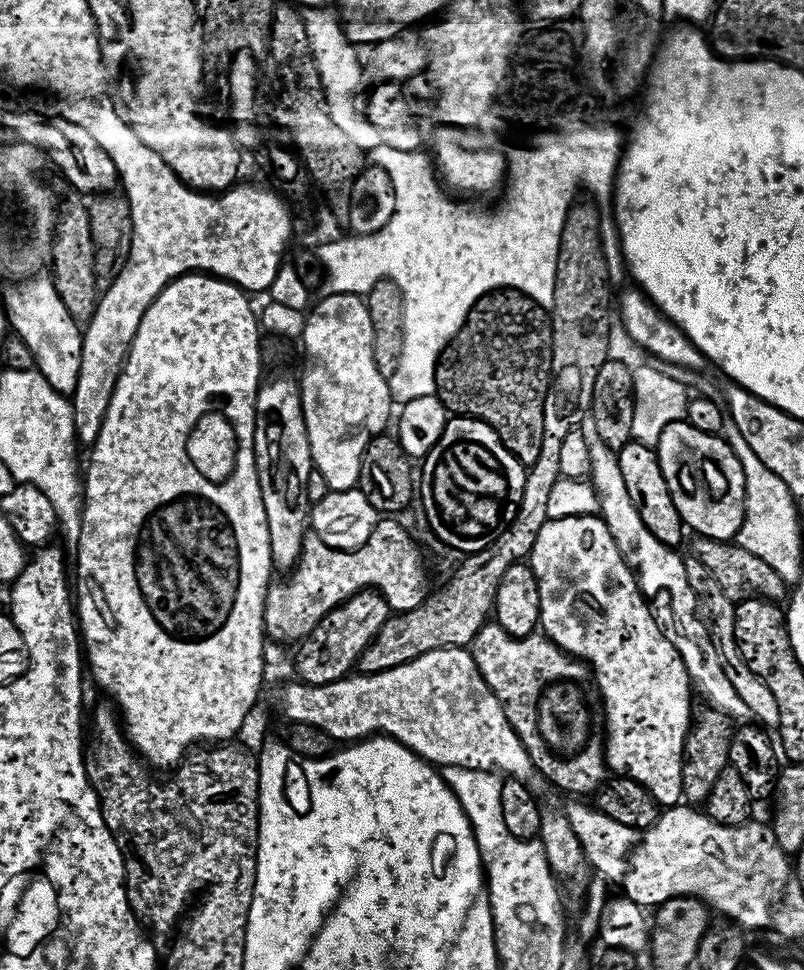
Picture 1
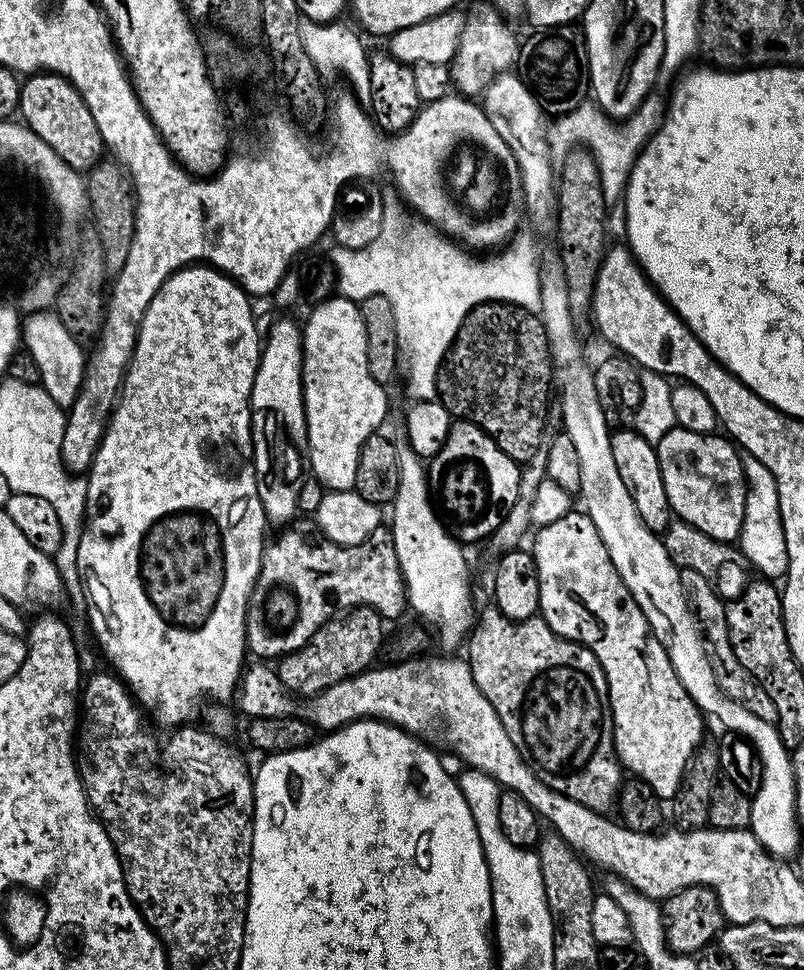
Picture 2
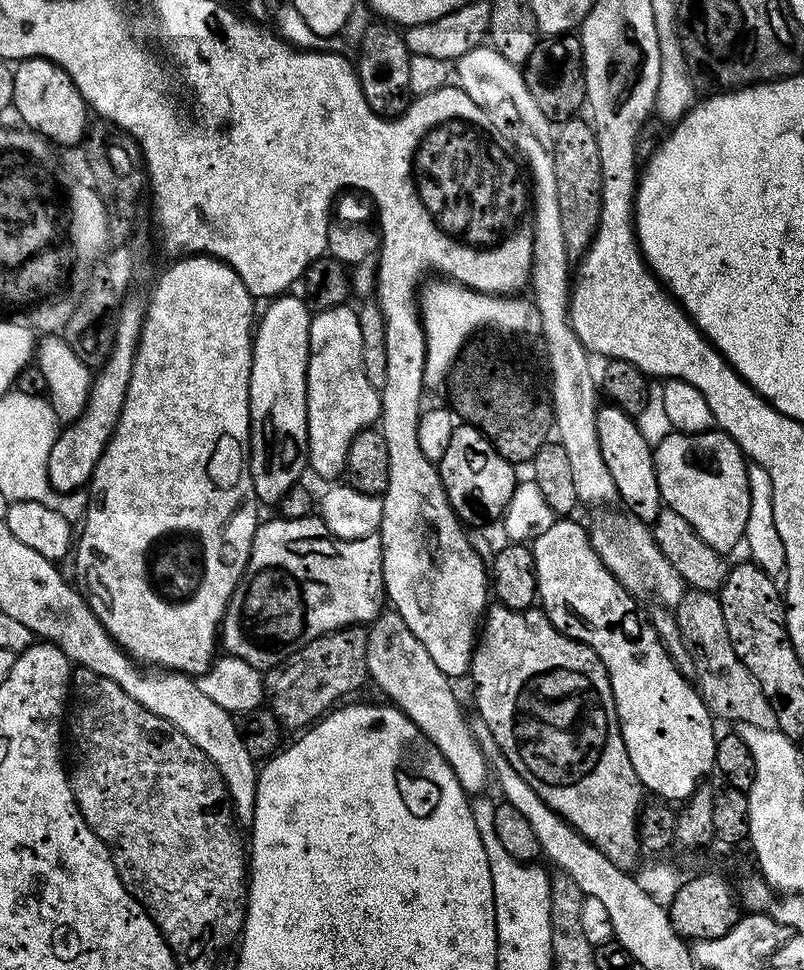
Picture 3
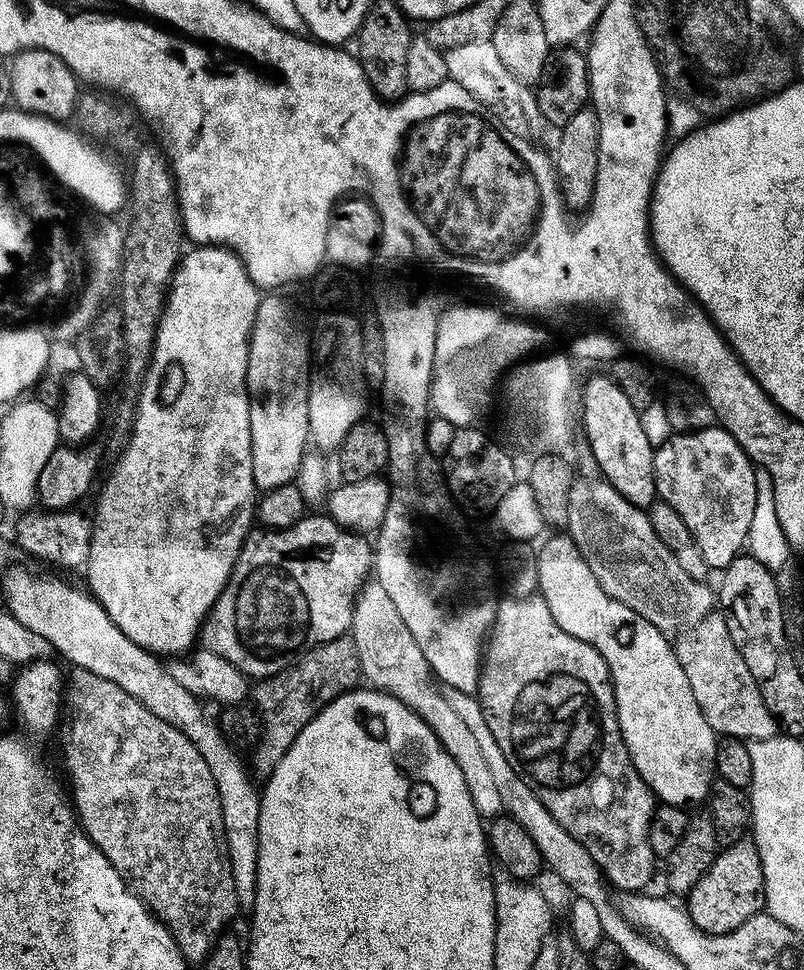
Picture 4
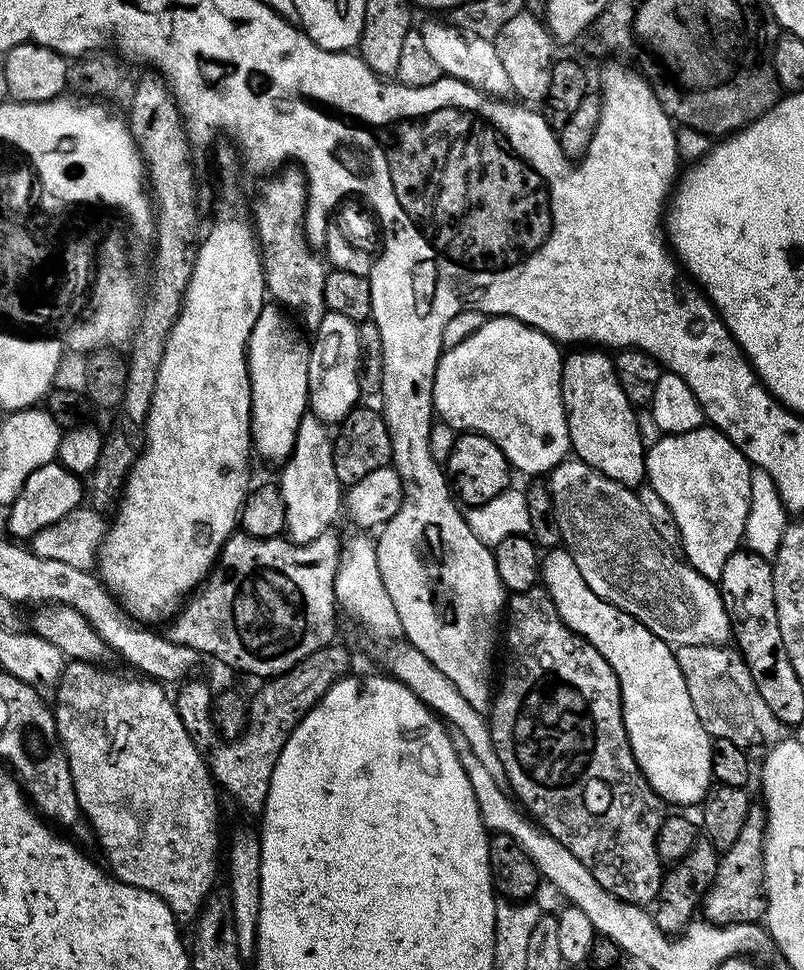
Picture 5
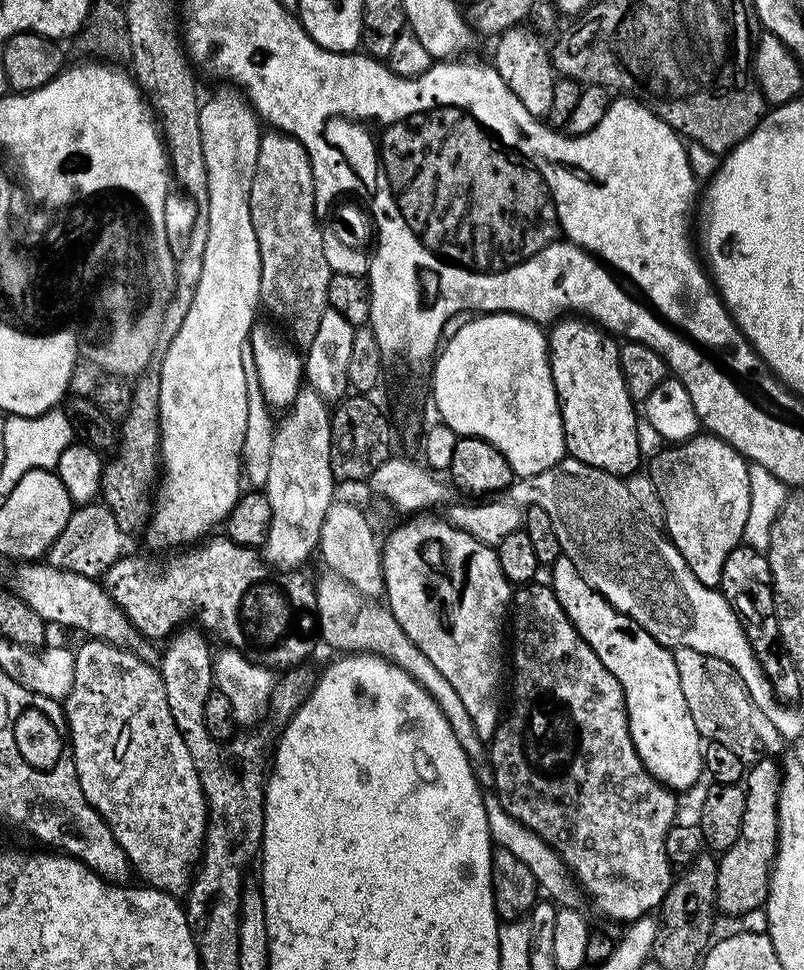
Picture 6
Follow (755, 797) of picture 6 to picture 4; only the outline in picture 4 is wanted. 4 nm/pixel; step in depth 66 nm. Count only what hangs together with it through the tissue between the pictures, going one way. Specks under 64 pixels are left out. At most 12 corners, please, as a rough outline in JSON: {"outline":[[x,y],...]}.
{"outline":[[752,838],[717,851],[688,891],[707,935],[726,935],[765,911]]}

